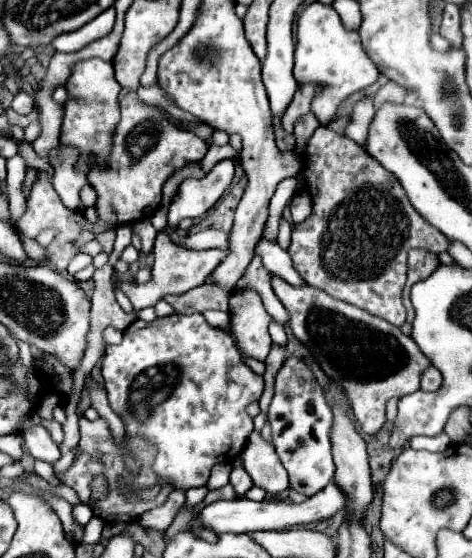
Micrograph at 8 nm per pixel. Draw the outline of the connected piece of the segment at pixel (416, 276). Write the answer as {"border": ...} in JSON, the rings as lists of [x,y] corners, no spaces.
{"border":[[[411,249],[409,251],[409,275],[407,275],[407,285],[403,289],[403,303],[407,307],[407,315],[409,319],[413,317],[413,307],[409,307],[409,291],[411,287],[429,277],[439,265],[439,257],[435,253],[429,253],[429,251],[423,251],[423,249]]]}

